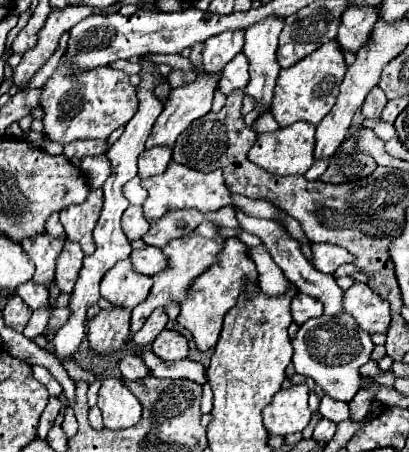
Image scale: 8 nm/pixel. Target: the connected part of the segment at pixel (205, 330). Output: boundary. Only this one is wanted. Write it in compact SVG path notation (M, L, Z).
M228 238L224 250L218 254L216 264L204 270L196 278L196 282L190 284L186 298L180 302L180 314L176 320L180 326L184 326L192 334L196 342L196 350L200 352L210 350L216 344L222 330L222 320L226 312L236 306L238 296L244 288L244 280L254 282L258 278L256 266L252 266L252 260L248 258L248 254L244 254L244 250L246 250L246 244L242 244L238 238Z

